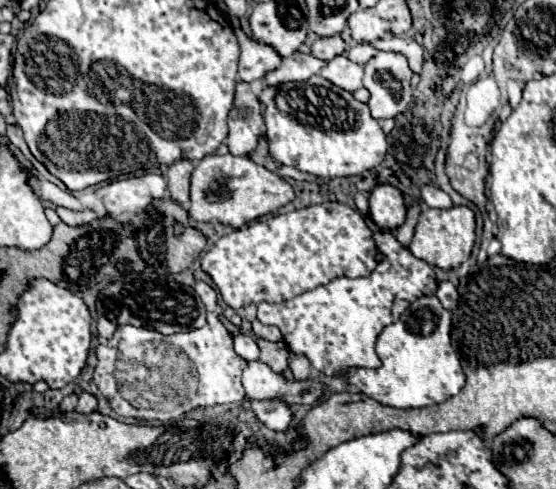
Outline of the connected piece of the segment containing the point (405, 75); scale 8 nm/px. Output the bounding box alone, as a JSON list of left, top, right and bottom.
[364,52,412,120]

